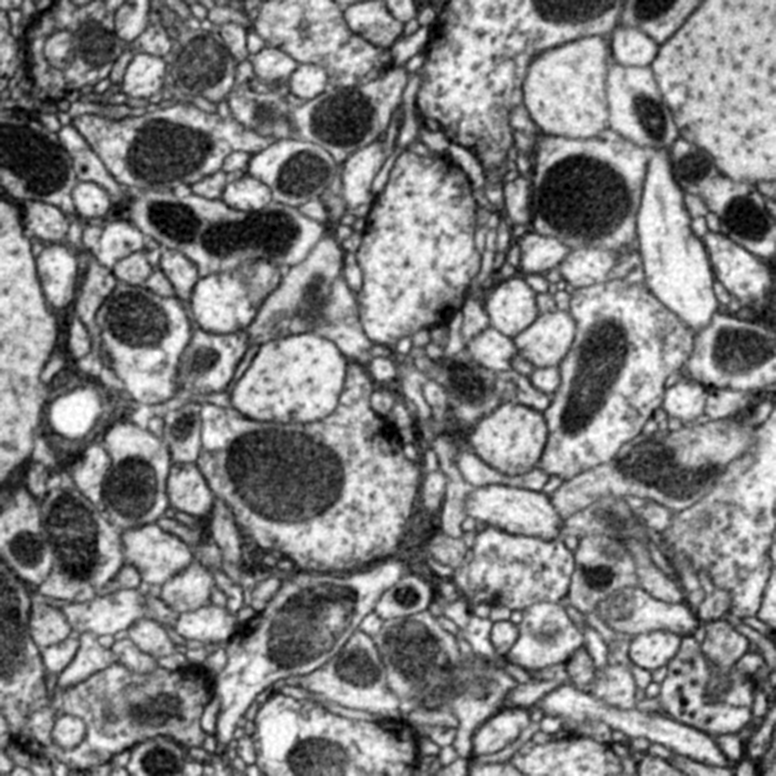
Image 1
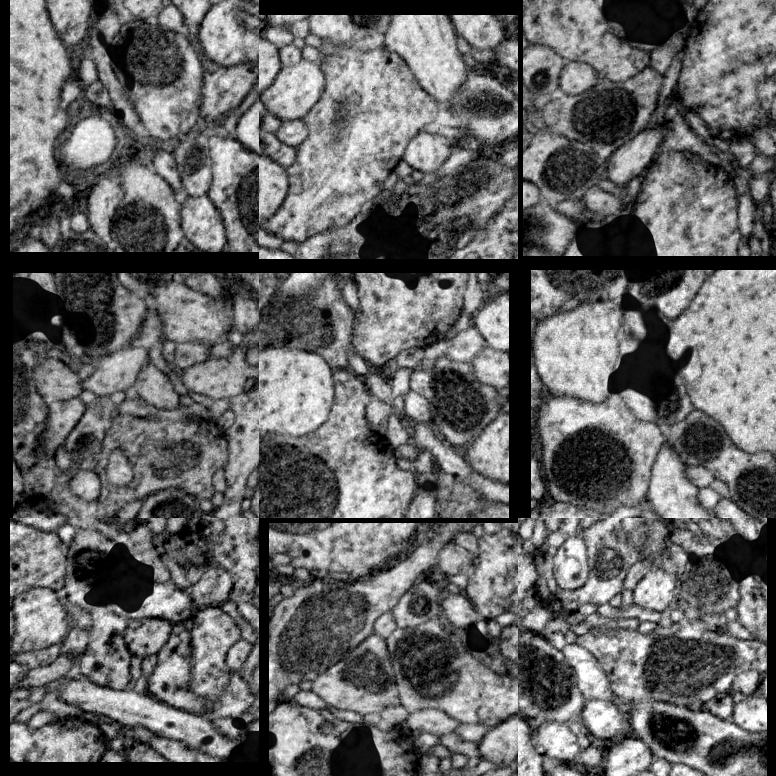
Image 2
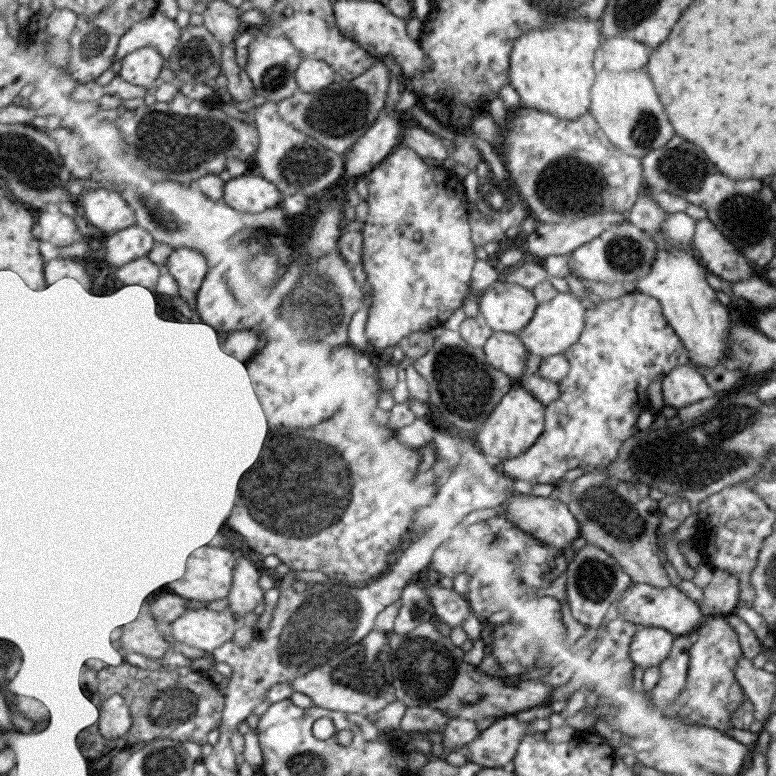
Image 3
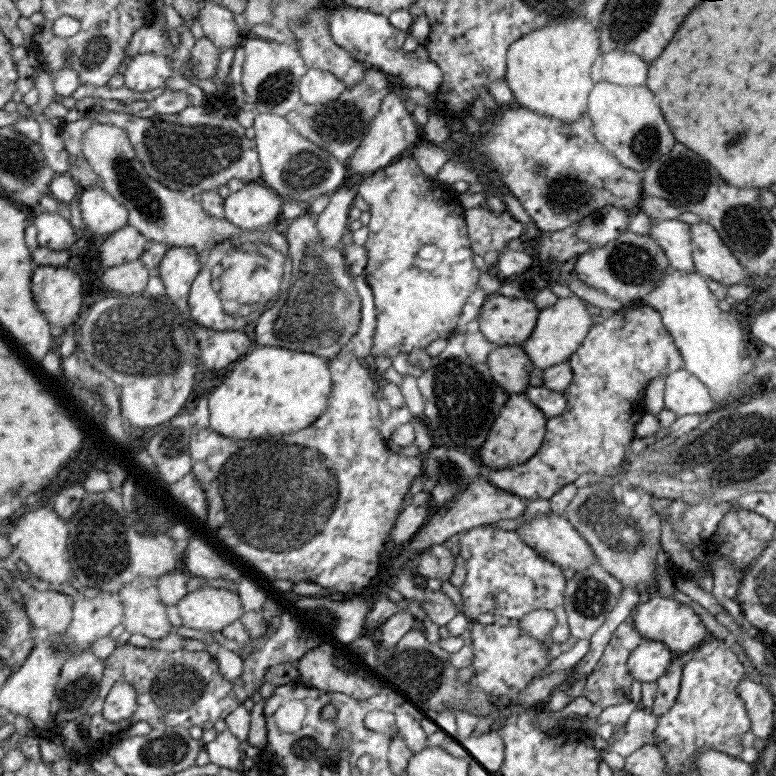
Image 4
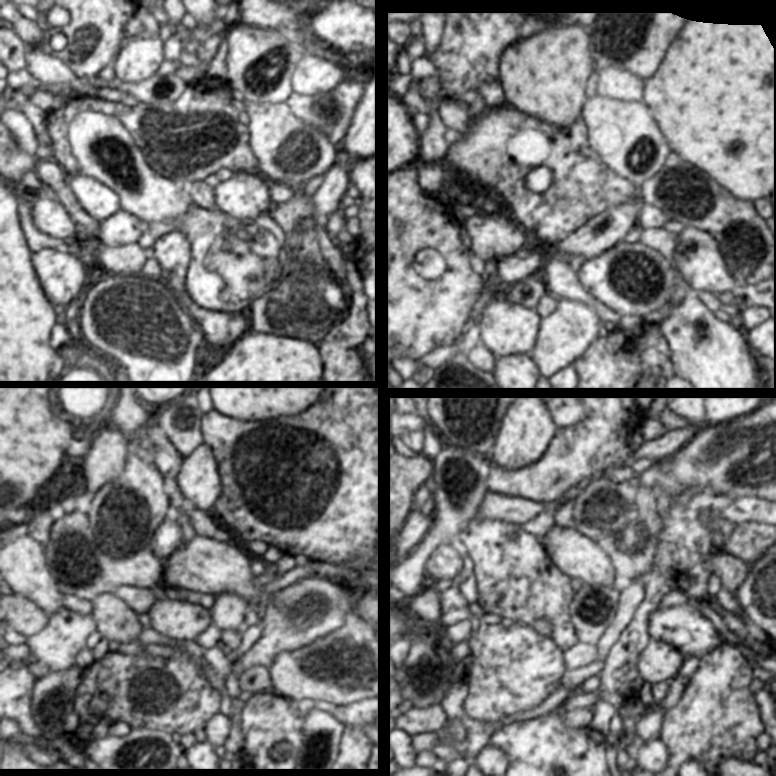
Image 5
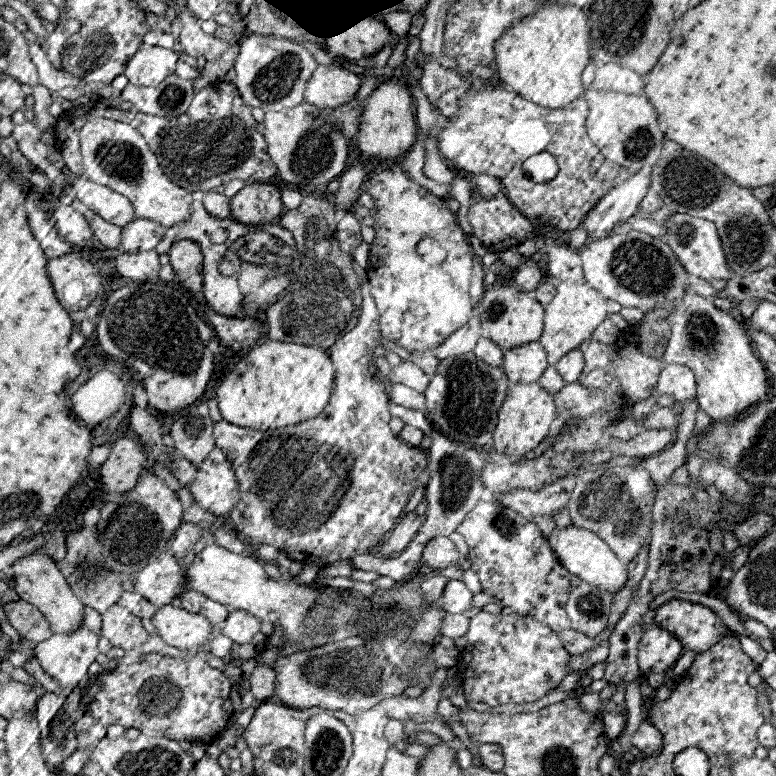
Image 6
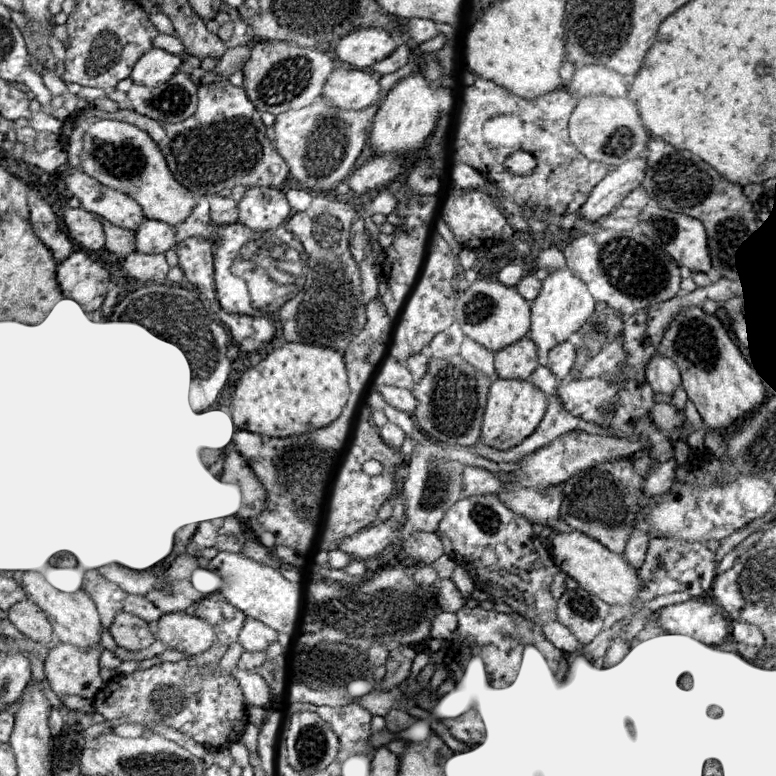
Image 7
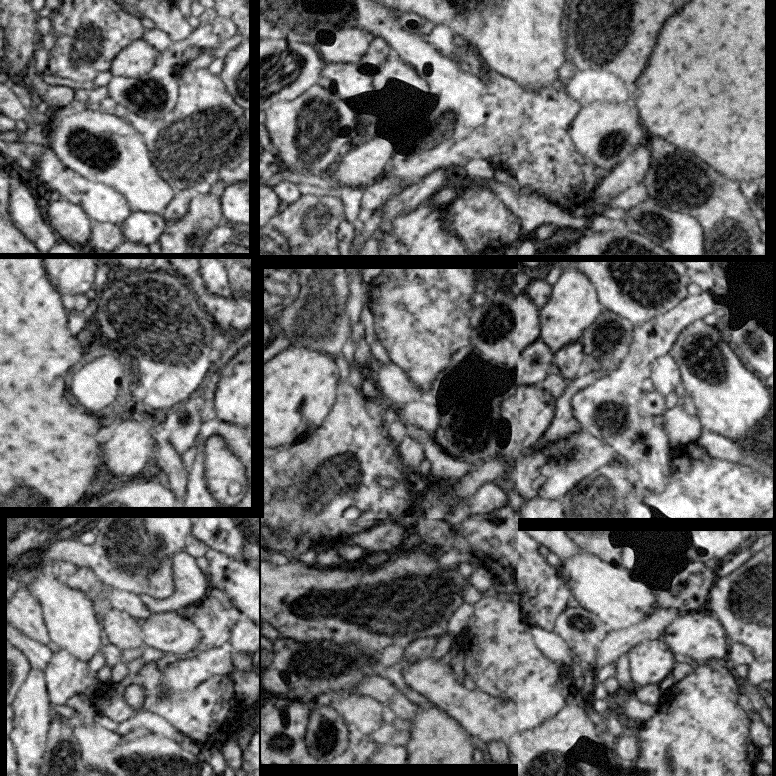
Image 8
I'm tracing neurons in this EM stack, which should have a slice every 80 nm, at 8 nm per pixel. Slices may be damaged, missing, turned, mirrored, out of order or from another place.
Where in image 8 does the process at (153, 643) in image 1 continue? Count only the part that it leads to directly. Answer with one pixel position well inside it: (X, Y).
(122, 630)

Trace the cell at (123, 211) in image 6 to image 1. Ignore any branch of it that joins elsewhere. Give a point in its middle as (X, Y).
(91, 201)

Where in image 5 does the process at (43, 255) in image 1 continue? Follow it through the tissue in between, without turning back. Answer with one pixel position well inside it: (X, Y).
(61, 275)

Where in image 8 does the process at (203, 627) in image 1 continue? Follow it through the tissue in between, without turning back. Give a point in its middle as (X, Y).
(170, 632)

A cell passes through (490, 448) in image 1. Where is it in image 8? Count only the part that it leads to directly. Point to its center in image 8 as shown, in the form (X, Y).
(521, 414)

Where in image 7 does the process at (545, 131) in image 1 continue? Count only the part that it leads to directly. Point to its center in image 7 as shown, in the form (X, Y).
(519, 44)

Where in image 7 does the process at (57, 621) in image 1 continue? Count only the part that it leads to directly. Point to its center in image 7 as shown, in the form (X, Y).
(27, 615)

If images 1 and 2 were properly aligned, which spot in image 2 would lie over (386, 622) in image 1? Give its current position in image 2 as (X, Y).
(396, 628)

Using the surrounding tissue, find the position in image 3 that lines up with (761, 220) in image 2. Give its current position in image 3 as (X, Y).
(492, 218)

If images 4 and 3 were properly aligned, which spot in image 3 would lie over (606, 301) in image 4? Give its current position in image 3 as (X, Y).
(604, 293)

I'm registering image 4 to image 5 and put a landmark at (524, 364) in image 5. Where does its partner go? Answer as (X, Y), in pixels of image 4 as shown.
(522, 358)

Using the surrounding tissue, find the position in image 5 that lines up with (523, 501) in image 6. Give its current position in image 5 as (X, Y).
(524, 511)

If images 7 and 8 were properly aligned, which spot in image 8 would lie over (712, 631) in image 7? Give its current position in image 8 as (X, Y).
(711, 645)

